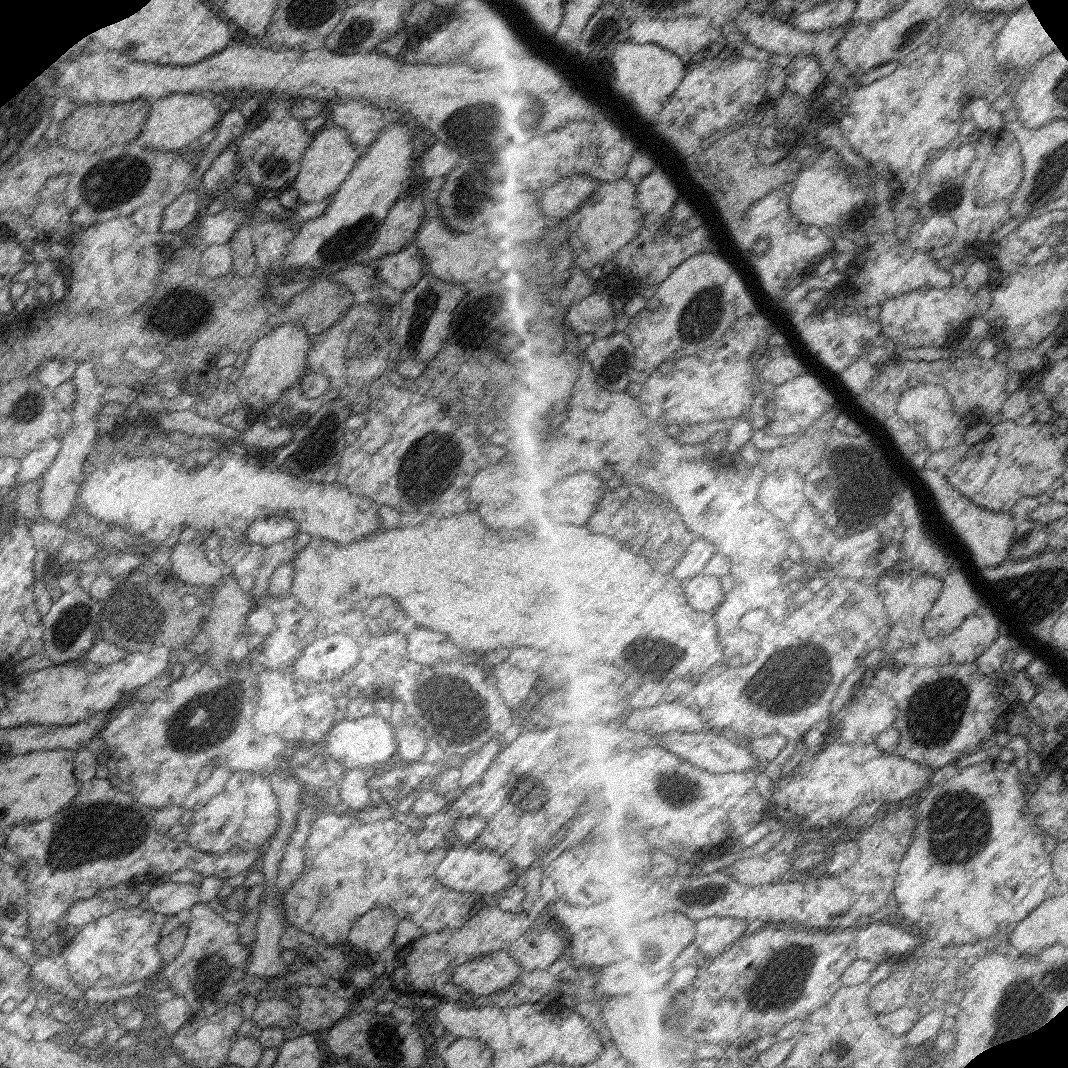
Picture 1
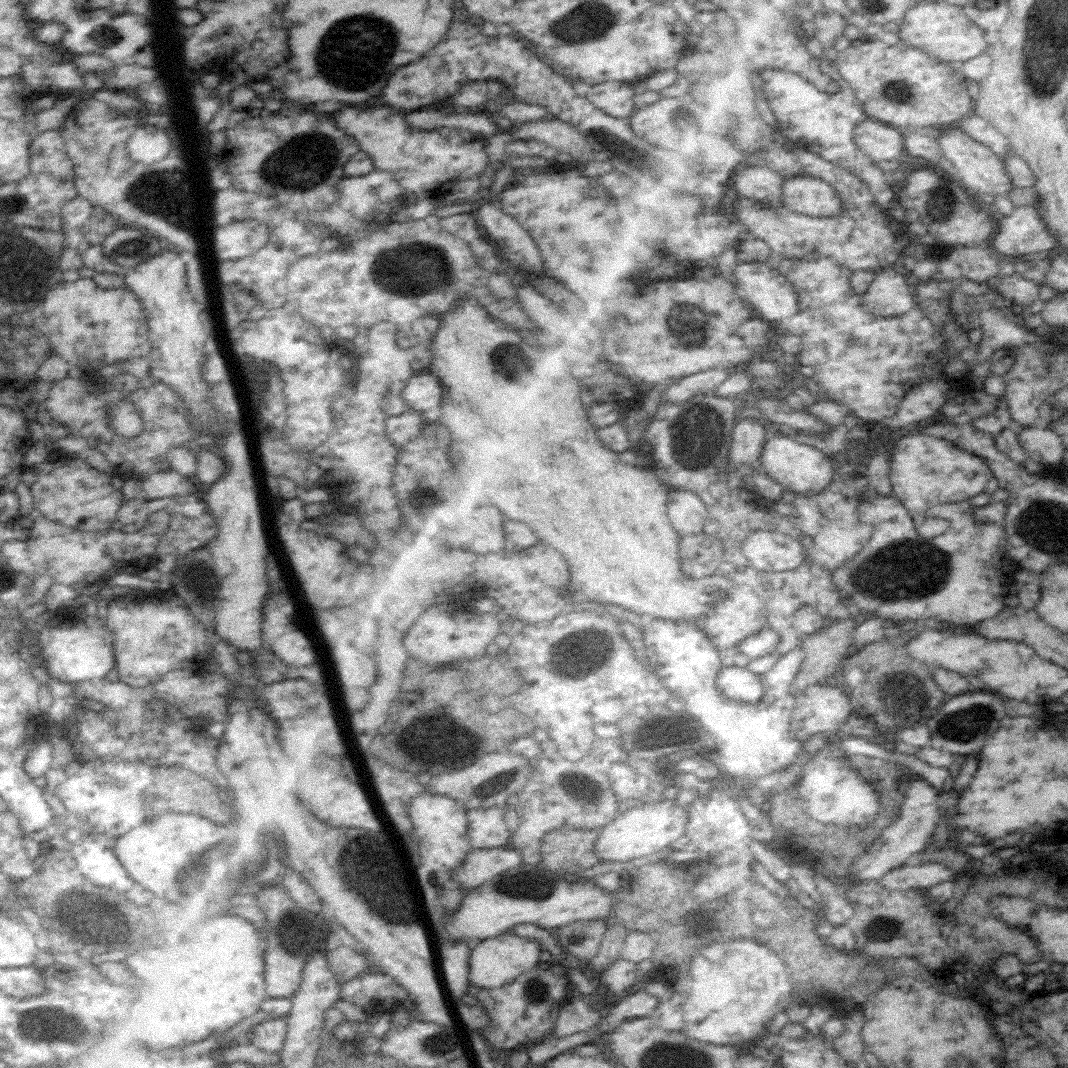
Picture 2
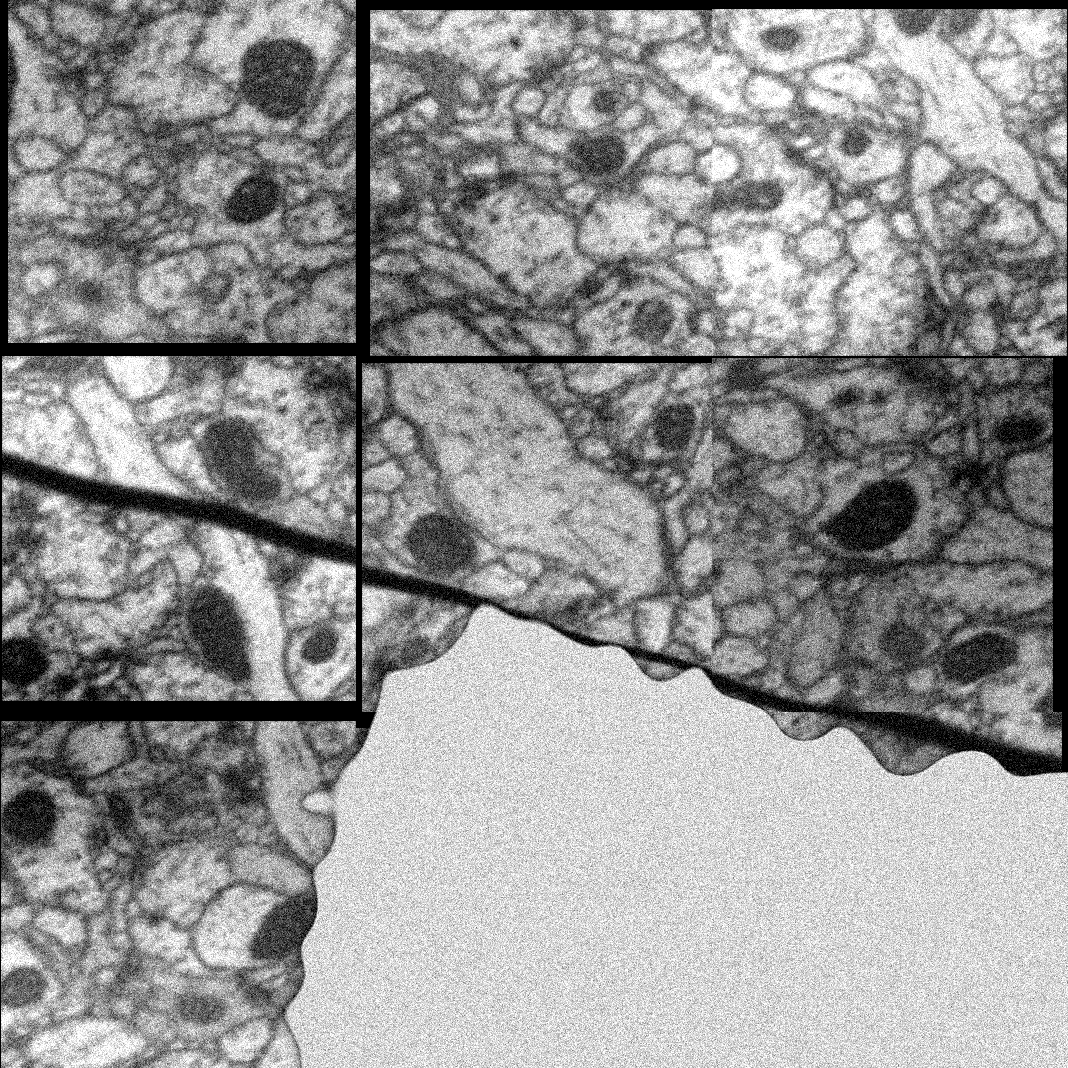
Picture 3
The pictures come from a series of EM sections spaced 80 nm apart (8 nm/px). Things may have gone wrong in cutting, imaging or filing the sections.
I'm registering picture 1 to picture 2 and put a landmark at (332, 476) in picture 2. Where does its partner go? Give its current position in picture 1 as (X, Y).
(732, 472)

